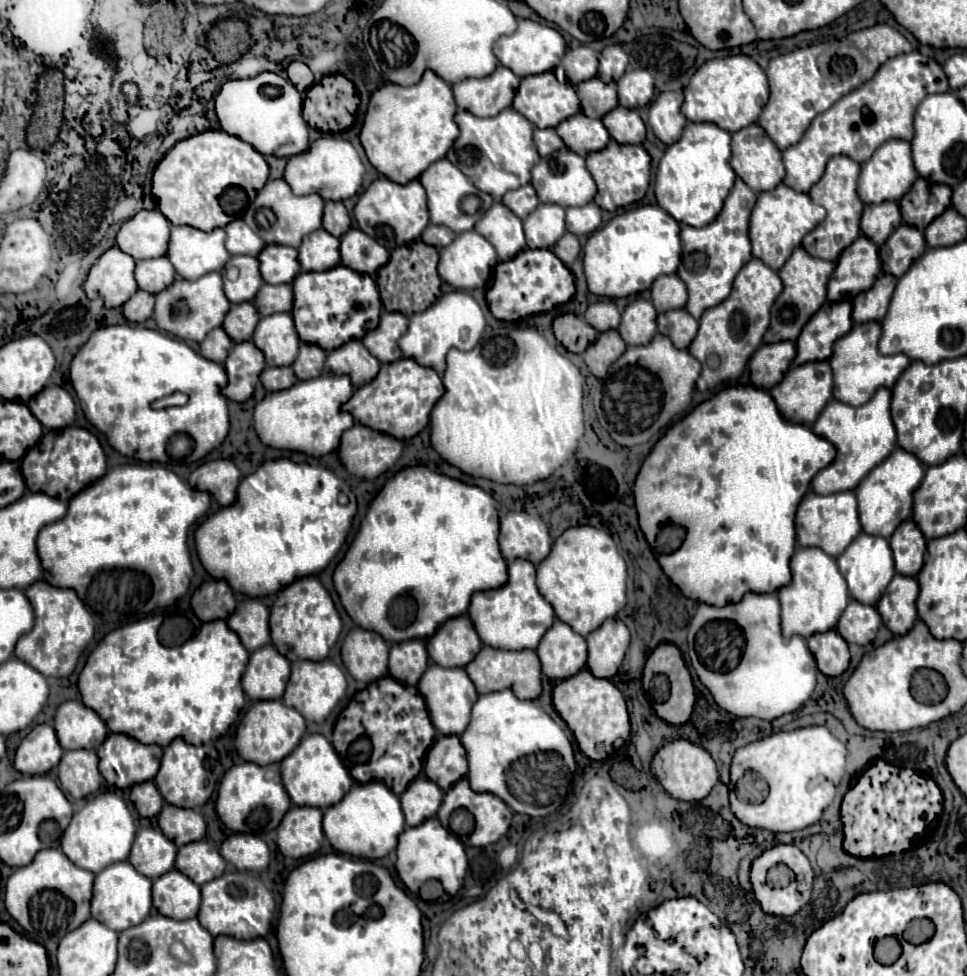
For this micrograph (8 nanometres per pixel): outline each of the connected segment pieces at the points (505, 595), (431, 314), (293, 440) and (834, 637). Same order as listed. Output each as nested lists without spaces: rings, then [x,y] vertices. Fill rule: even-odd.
[[[514,560],[508,564],[508,582],[502,588],[476,592],[472,596],[468,616],[474,622],[474,628],[480,640],[486,646],[502,650],[518,648],[536,648],[550,624],[554,622],[552,606],[542,598],[536,588],[536,568],[528,560]]]
[[[454,290],[450,294],[440,296],[426,312],[416,312],[414,316],[410,316],[408,332],[400,338],[400,350],[404,358],[418,360],[418,364],[426,364],[426,368],[434,368],[438,374],[442,374],[446,370],[446,352],[450,348],[472,350],[482,338],[484,326],[486,326],[486,320],[478,302],[468,292]],[[464,328],[470,330],[468,340],[460,338],[460,330]]]
[[[318,376],[314,380],[296,382],[282,392],[270,392],[254,410],[254,428],[258,438],[278,450],[302,452],[308,456],[324,456],[338,448],[340,436],[354,424],[348,412],[342,412],[342,404],[350,400],[354,386],[348,376]]]
[[[828,630],[822,634],[814,634],[808,638],[808,646],[816,658],[818,670],[824,676],[840,676],[850,662],[850,652],[846,640],[838,636],[838,632]]]

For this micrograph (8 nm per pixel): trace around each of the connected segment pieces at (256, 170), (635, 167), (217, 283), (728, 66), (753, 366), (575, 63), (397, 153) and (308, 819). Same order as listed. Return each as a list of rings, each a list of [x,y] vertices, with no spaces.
[[[208,130],[174,144],[174,148],[158,162],[152,178],[152,194],[158,210],[174,226],[192,226],[204,232],[222,228],[235,218],[224,214],[218,196],[228,186],[244,188],[256,194],[268,180],[268,164],[264,156],[250,144],[218,130]]]
[[[612,140],[604,150],[592,152],[586,156],[588,172],[592,174],[598,194],[594,202],[604,210],[618,210],[622,206],[628,206],[632,202],[638,202],[644,198],[648,184],[650,184],[650,156],[642,146],[626,146]]]
[[[208,272],[202,278],[192,282],[184,278],[176,278],[174,284],[170,284],[170,288],[158,292],[154,320],[160,330],[174,334],[176,338],[202,342],[212,328],[218,328],[222,324],[228,308],[230,308],[230,302],[226,300],[220,272]]]
[[[736,54],[714,58],[704,62],[690,78],[690,84],[684,90],[682,114],[690,122],[712,122],[728,132],[736,132],[758,120],[768,94],[766,74],[750,56]]]
[[[794,342],[762,344],[750,358],[750,380],[756,388],[770,390],[782,380],[796,356]]]
[[[578,46],[574,50],[568,50],[566,56],[554,69],[559,82],[569,82],[574,86],[594,78],[596,72],[598,72],[598,58],[596,58],[596,52],[588,46]]]
[[[426,72],[422,76],[422,80],[414,86],[398,86],[398,84],[384,84],[382,88],[378,88],[372,98],[370,98],[370,106],[364,118],[364,126],[360,132],[360,142],[366,150],[366,156],[370,160],[370,164],[384,174],[388,180],[394,180],[398,184],[408,184],[410,180],[420,178],[420,174],[434,162],[446,156],[446,152],[450,150],[450,146],[454,144],[454,140],[458,138],[458,126],[454,122],[454,112],[456,112],[456,102],[452,96],[452,88],[450,84],[446,84],[440,76],[436,76],[434,72]]]
[[[292,806],[278,826],[276,842],[284,856],[304,858],[320,848],[322,838],[322,810]]]

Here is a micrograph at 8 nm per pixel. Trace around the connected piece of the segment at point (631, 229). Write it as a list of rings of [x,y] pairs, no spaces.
[[[660,206],[632,208],[614,216],[606,226],[590,234],[584,246],[584,274],[588,288],[596,296],[624,298],[634,296],[652,286],[662,274],[674,274],[680,264],[680,226]]]

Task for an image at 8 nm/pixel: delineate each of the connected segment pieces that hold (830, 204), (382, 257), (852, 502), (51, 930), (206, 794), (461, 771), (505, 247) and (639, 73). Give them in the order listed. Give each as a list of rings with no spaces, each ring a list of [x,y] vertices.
[[[832,156],[830,162],[826,164],[826,172],[820,178],[818,184],[812,186],[808,196],[826,208],[826,218],[822,224],[818,224],[812,232],[808,232],[802,240],[802,248],[814,256],[814,258],[824,258],[836,262],[840,252],[850,246],[858,236],[860,236],[860,216],[862,216],[862,200],[856,194],[856,180],[860,174],[860,164],[850,160],[848,156]]]
[[[358,228],[348,230],[340,238],[340,254],[342,254],[342,264],[362,274],[374,274],[390,258],[384,246],[380,246],[374,238],[366,236]]]
[[[808,492],[798,506],[796,512],[796,536],[800,546],[818,546],[830,556],[840,556],[846,546],[860,534],[858,506],[854,492],[836,492],[828,496],[820,496],[816,492]]]
[[[48,848],[38,852],[32,864],[16,868],[6,882],[6,908],[10,916],[46,946],[48,954],[56,954],[56,944],[90,918],[94,874],[78,868],[60,848]]]
[[[182,738],[172,740],[164,748],[162,764],[160,764],[160,770],[154,778],[154,784],[162,792],[164,800],[174,804],[174,806],[180,806],[180,808],[200,808],[200,806],[204,806],[206,800],[212,796],[214,786],[216,786],[216,776],[206,766],[206,748],[186,744]]]
[[[438,736],[426,756],[424,774],[444,792],[468,772],[466,750],[458,736]]]
[[[496,202],[476,224],[476,232],[482,232],[494,248],[498,248],[500,260],[514,258],[520,250],[526,248],[522,220],[514,216],[502,202]]]
[[[630,70],[618,80],[618,102],[624,108],[644,108],[654,96],[654,78],[646,70]]]

